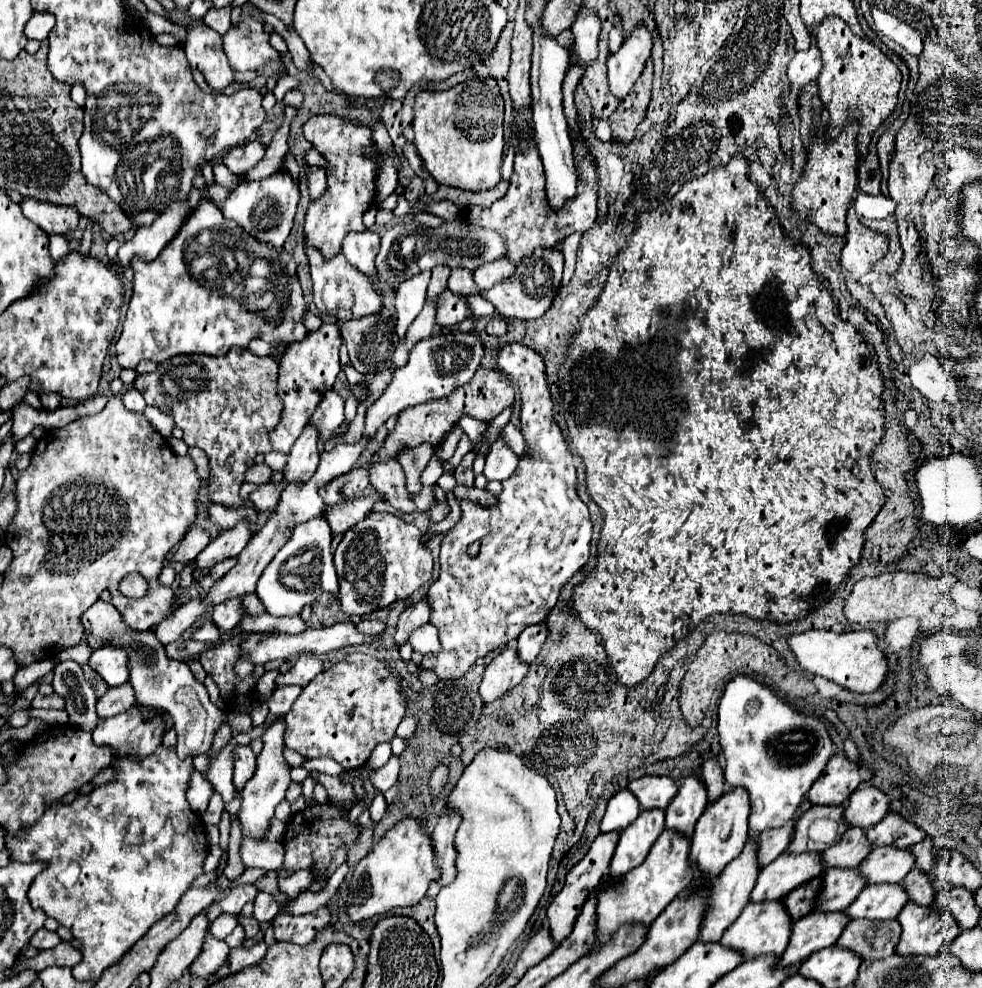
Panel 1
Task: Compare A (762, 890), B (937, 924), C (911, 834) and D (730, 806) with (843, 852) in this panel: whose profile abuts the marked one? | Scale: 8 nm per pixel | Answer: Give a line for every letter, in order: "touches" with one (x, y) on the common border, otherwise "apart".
A: touches (822, 861)
B: apart
C: touches (868, 838)
D: apart

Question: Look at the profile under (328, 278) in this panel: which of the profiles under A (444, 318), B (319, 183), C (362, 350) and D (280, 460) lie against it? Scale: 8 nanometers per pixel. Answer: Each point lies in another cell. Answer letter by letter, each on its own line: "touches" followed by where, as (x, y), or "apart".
A: apart
B: apart
C: touches (361, 316)
D: apart

